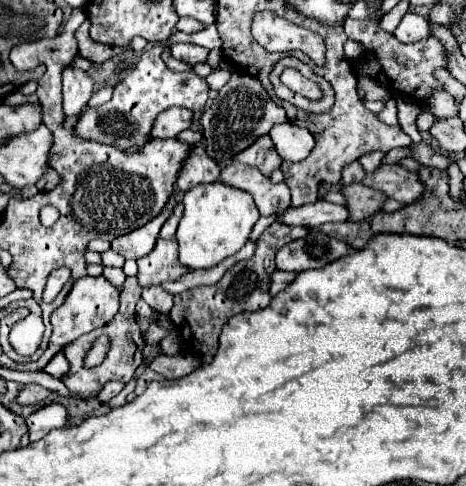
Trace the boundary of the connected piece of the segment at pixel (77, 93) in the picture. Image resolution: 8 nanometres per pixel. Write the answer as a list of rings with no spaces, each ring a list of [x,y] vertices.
[[[73,65],[63,67],[63,111],[65,115],[79,115],[93,95],[93,79],[87,71]]]

